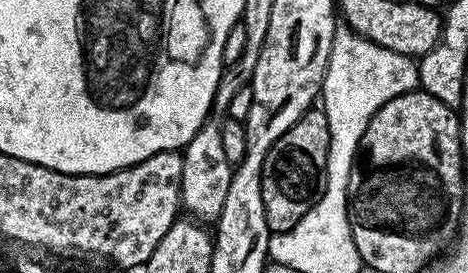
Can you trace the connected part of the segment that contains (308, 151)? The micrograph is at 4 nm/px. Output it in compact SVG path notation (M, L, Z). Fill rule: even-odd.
M315 106L301 116L296 126L292 126L292 130L288 130L278 139L276 146L272 146L272 150L268 150L268 158L262 167L262 197L266 207L266 221L271 233L291 232L296 222L300 222L300 218L308 214L308 210L312 210L316 202L320 202L326 189L329 145L328 118L321 107Z

